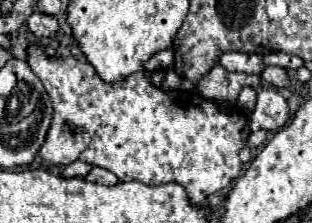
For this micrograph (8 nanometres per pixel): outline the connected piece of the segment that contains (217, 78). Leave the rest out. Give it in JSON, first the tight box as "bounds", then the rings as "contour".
{"bounds":[197,64,259,104],"contour":[[[221,64],[213,66],[209,70],[209,74],[205,74],[199,82],[197,82],[197,92],[203,98],[209,100],[217,100],[221,104],[237,104],[237,96],[241,92],[243,86],[259,86],[259,76],[255,74],[243,74],[243,72],[229,72],[225,70]]]}

